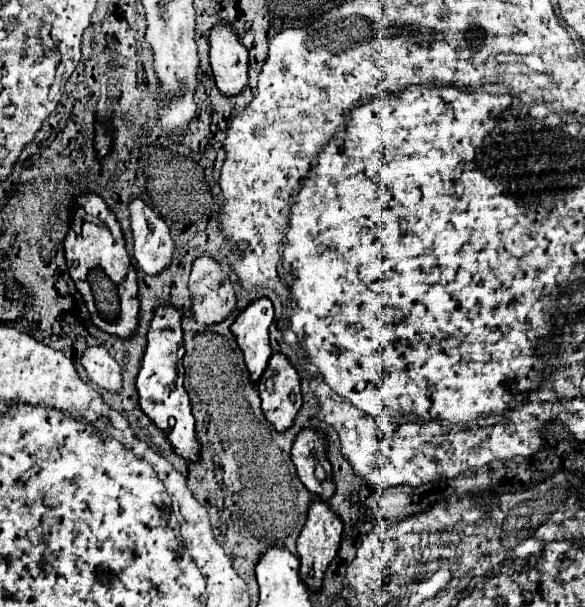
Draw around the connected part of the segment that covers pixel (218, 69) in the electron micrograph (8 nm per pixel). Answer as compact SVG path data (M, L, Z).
M226 23L210 33L210 65L216 87L224 97L234 97L248 85L248 53Z

